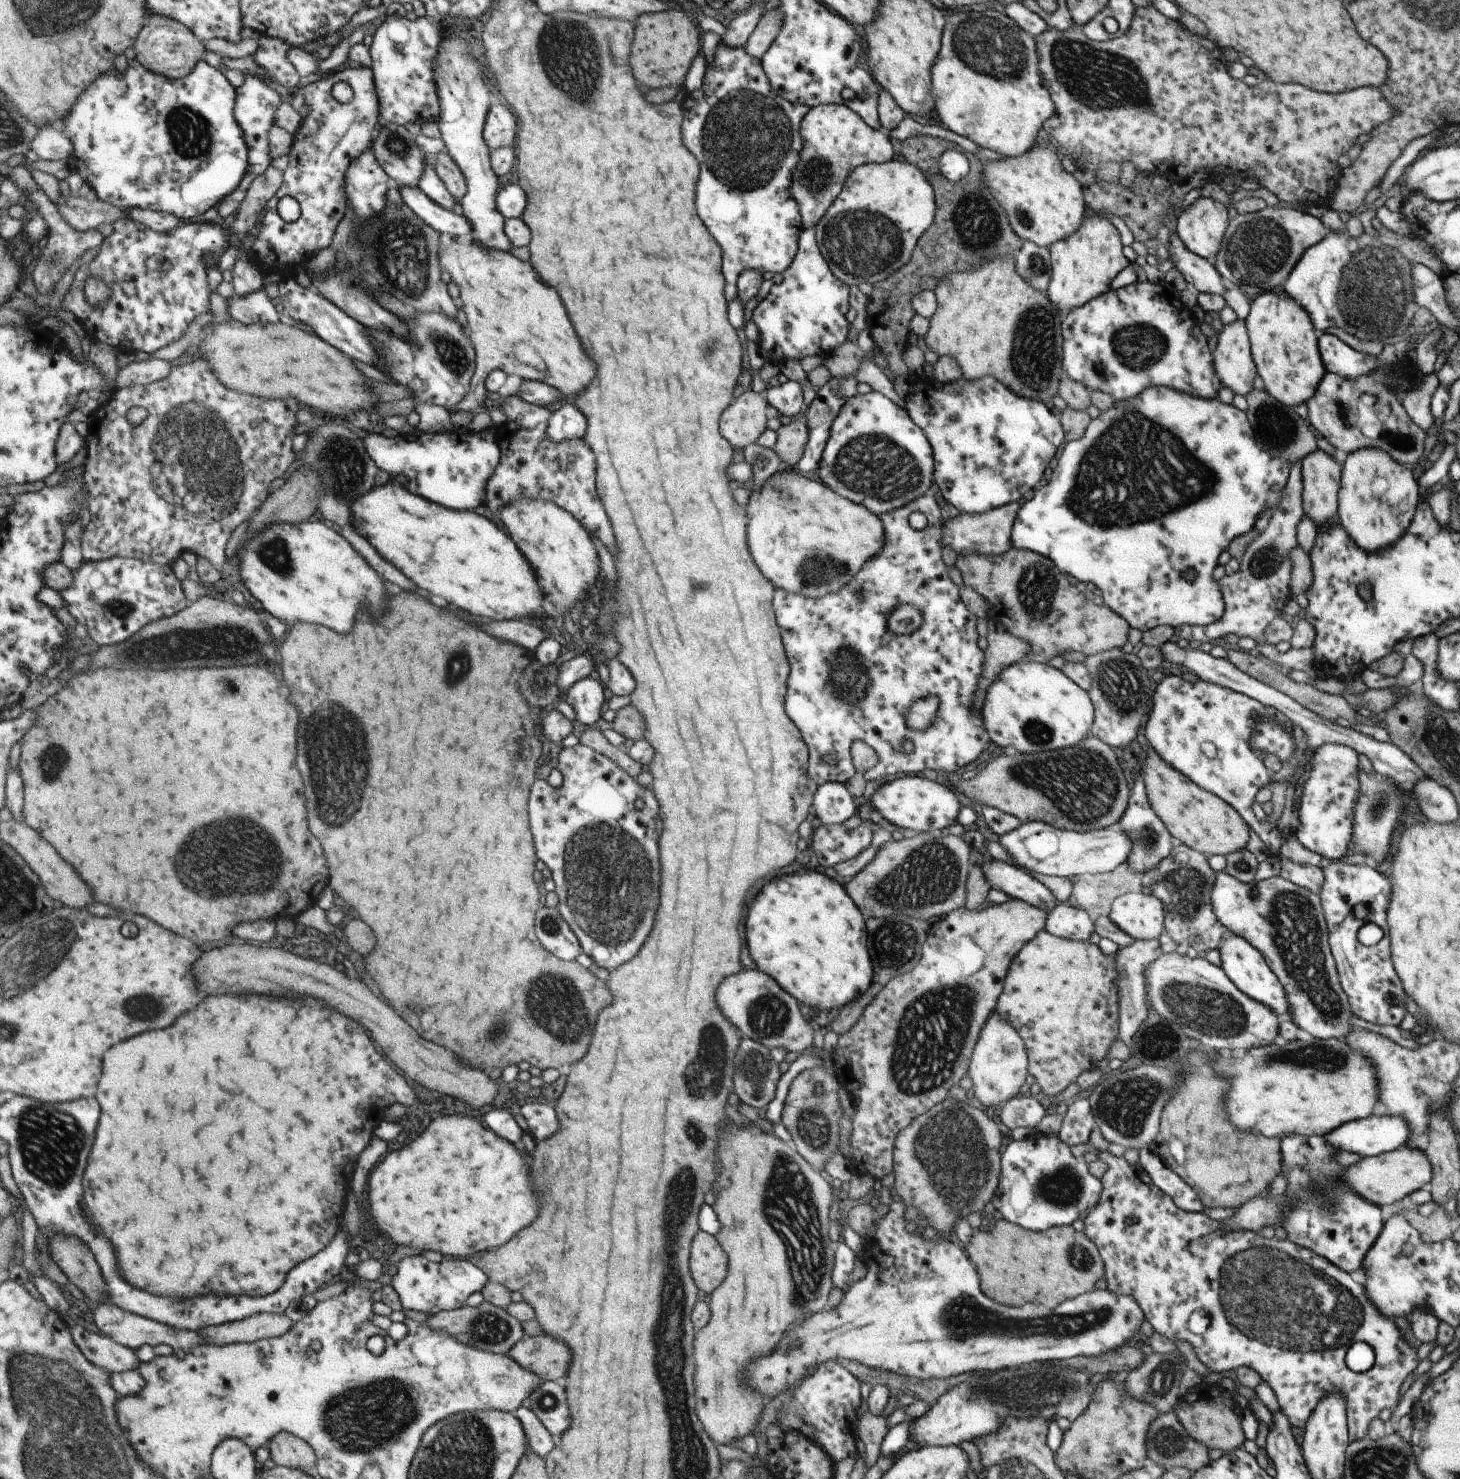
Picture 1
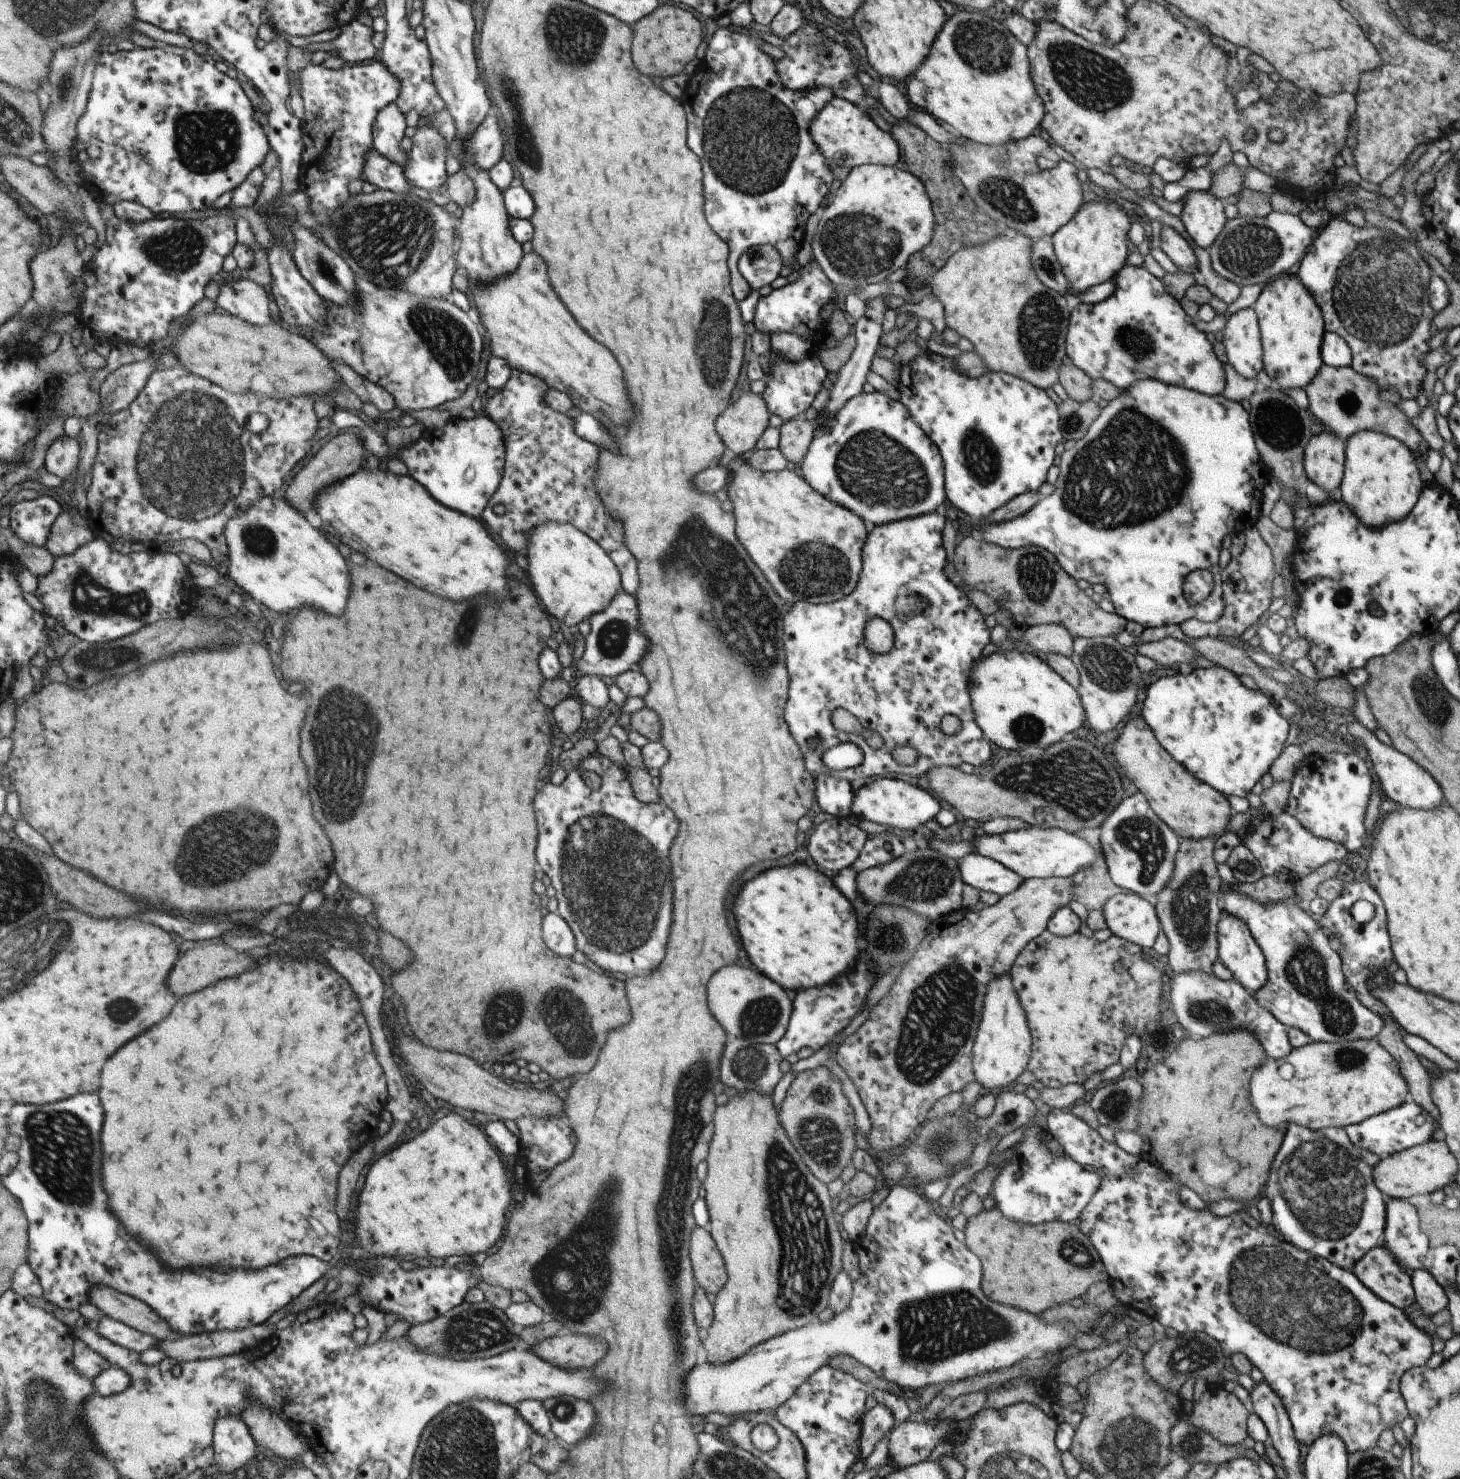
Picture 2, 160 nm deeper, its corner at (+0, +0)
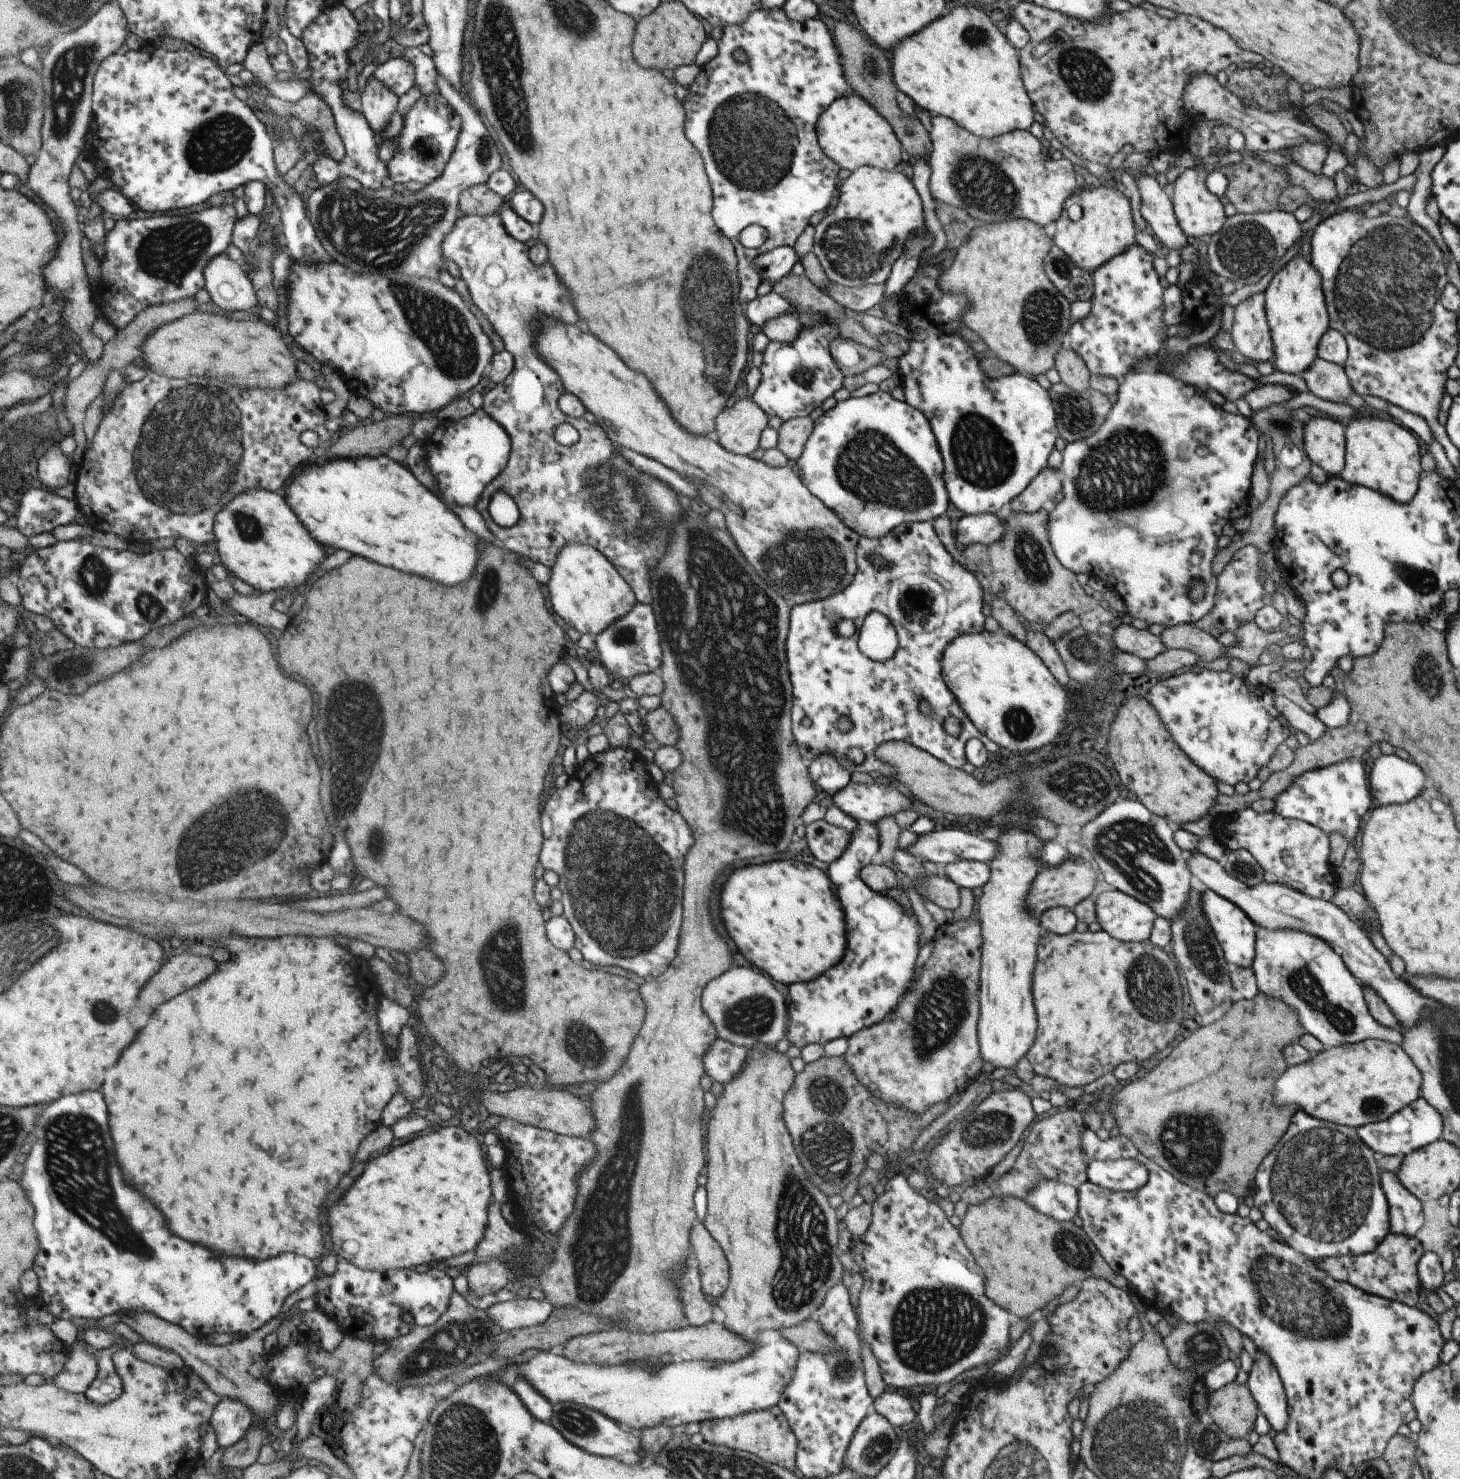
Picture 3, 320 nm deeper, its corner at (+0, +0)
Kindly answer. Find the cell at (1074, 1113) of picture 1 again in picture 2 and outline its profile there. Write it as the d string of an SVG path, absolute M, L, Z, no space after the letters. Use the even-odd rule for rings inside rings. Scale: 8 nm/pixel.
M1049 1109L1045 1118L1046 1133L1053 1137L1064 1150L1064 1154L1077 1164L1090 1164L1100 1174L1100 1185L1094 1195L1079 1213L1078 1229L1090 1240L1104 1266L1109 1284L1114 1291L1118 1305L1134 1308L1146 1314L1151 1320L1157 1320L1164 1327L1174 1328L1179 1335L1185 1331L1201 1331L1208 1334L1220 1344L1226 1357L1231 1353L1243 1355L1259 1369L1262 1379L1279 1397L1288 1419L1290 1420L1293 1436L1299 1444L1309 1447L1310 1444L1323 1435L1338 1436L1346 1448L1347 1454L1366 1451L1376 1446L1378 1436L1385 1430L1393 1428L1408 1417L1405 1401L1400 1392L1401 1375L1409 1369L1423 1367L1431 1352L1429 1334L1415 1327L1402 1310L1387 1304L1376 1297L1371 1291L1365 1291L1363 1284L1349 1271L1336 1267L1324 1258L1317 1258L1310 1252L1299 1250L1291 1243L1277 1240L1267 1231L1250 1228L1239 1213L1224 1217L1215 1216L1209 1209L1194 1211L1188 1209L1178 1197L1180 1183L1172 1179L1162 1167L1155 1166L1143 1159L1141 1155L1125 1153L1115 1143L1107 1142L1073 1113L1061 1112L1059 1109Z

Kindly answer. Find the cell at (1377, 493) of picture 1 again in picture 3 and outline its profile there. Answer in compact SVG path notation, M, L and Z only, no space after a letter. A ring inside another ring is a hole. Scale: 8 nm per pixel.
M1371 414L1356 416L1344 428L1344 465L1338 476L1347 484L1370 488L1396 503L1405 504L1418 487L1419 457L1417 440L1396 420Z

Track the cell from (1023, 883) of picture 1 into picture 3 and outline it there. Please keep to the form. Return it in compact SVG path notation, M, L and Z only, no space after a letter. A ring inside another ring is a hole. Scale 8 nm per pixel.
M960 860L940 867L941 872L958 888L977 888L983 886L989 878L989 867L979 861Z

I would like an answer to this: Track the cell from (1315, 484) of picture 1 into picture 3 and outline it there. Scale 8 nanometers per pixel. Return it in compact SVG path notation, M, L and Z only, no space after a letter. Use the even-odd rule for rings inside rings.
M1311 417L1306 423L1302 423L1302 439L1305 454L1312 464L1316 464L1324 470L1327 476L1338 476L1344 465L1344 428L1339 420L1322 417Z

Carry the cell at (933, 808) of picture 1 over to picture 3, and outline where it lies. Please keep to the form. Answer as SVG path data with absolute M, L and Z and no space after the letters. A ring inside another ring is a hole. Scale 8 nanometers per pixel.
M849 781L831 796L832 805L851 816L854 821L876 823L897 810L910 809L911 802L893 788L877 783L860 784Z

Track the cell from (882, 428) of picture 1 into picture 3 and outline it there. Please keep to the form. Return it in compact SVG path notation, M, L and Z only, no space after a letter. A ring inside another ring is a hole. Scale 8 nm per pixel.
M881 390L863 397L850 397L847 400L837 401L832 408L823 412L823 414L814 420L813 430L807 436L796 464L798 468L797 473L805 488L813 496L816 496L825 505L825 508L831 509L831 512L834 512L836 517L839 516L839 520L843 521L851 530L854 530L859 536L867 537L868 539L884 537L901 523L925 522L937 519L947 510L947 504L950 501L942 479L942 470L944 469L942 456L939 454L929 421L919 410L915 410L915 408L909 406L909 403L906 403L904 400L895 400L889 393Z

